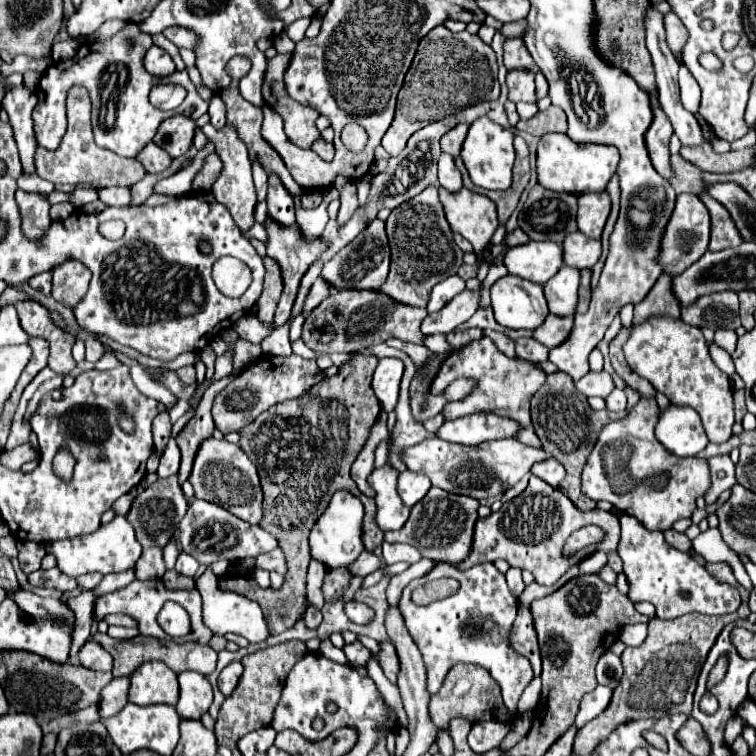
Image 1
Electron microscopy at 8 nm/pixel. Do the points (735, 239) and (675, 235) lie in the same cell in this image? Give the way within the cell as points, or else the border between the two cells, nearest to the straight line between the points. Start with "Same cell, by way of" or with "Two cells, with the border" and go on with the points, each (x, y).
Two cells, with the border (699, 196), (700, 200), (702, 200), (702, 202), (706, 205), (706, 208), (708, 209), (711, 218), (709, 251)

